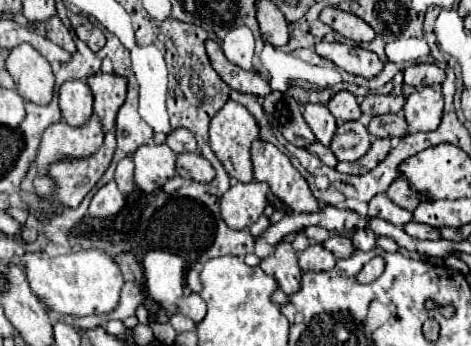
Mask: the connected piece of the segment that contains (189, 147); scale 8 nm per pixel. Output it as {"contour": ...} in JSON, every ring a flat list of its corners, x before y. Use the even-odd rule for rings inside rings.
{"contour":[[175,129,171,135,167,135,167,145,175,151,175,153,183,153,183,151,197,151,197,143,191,131,187,129]]}

